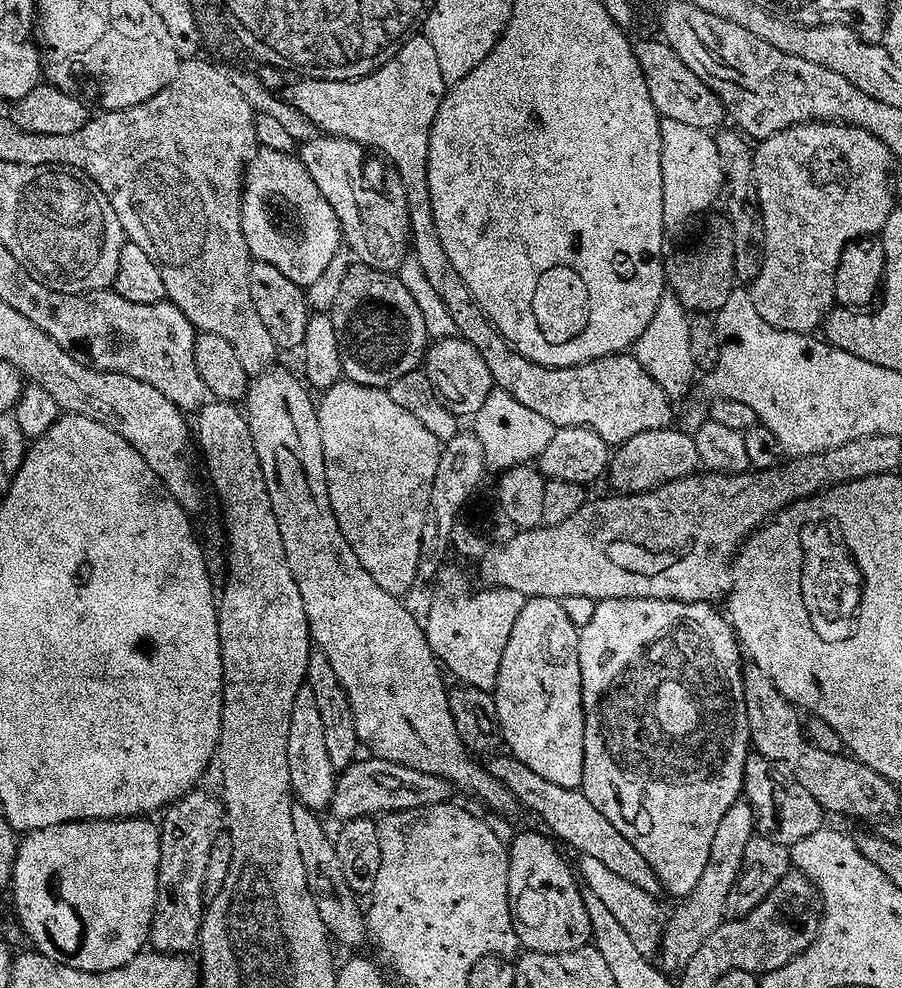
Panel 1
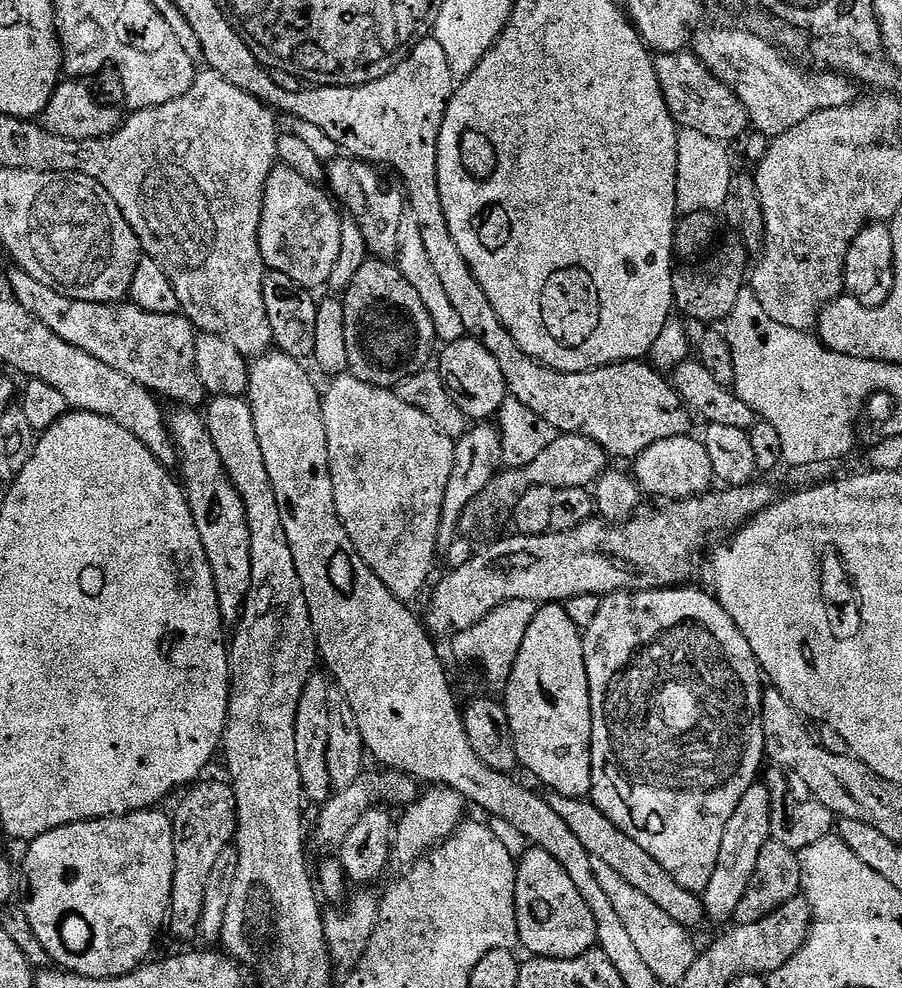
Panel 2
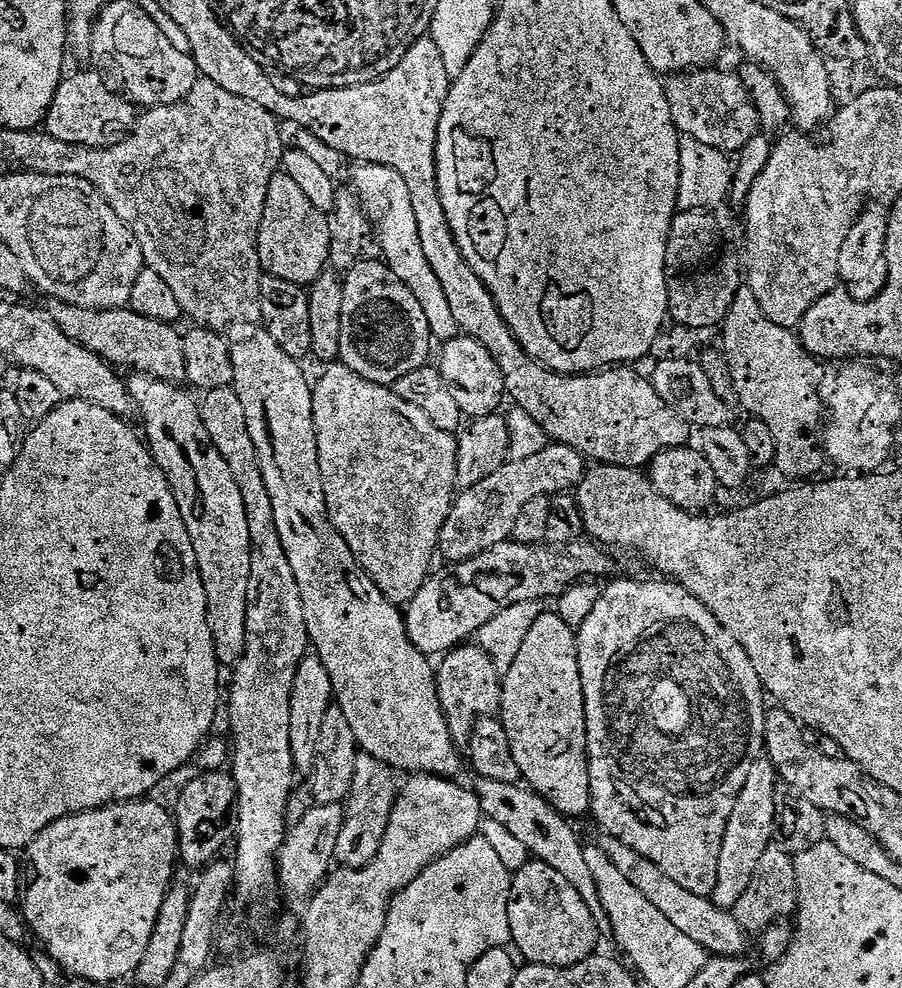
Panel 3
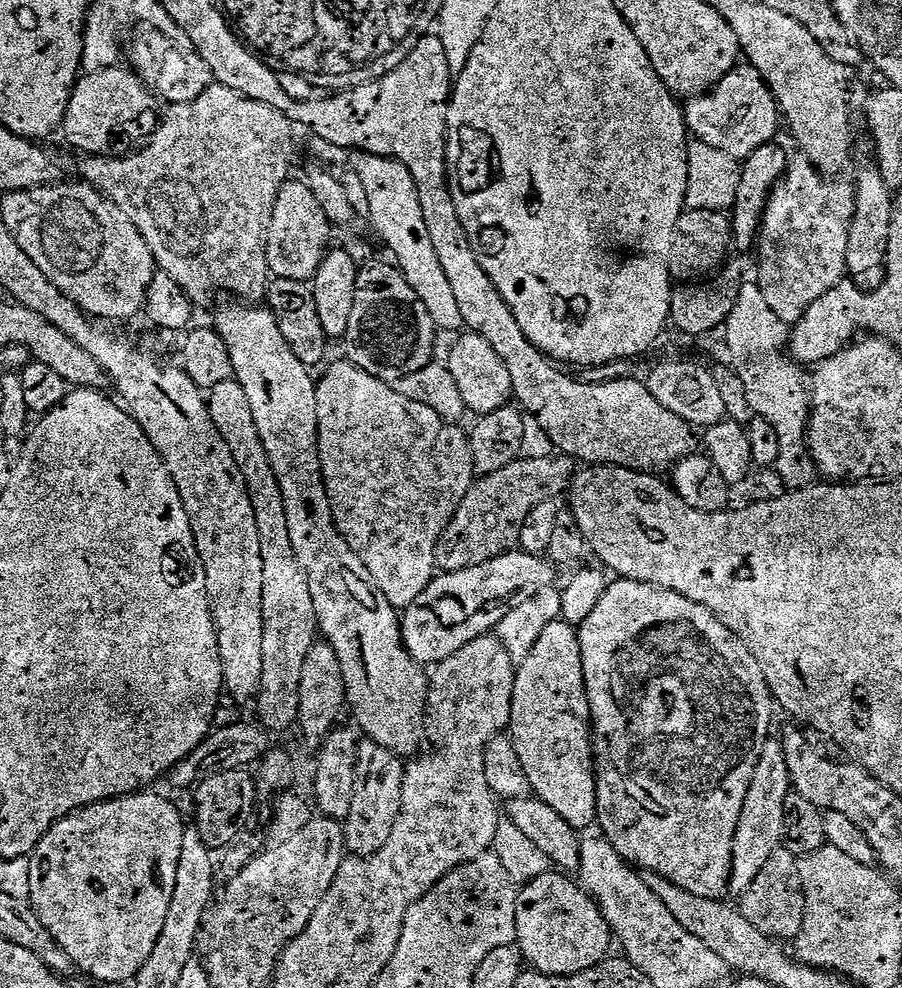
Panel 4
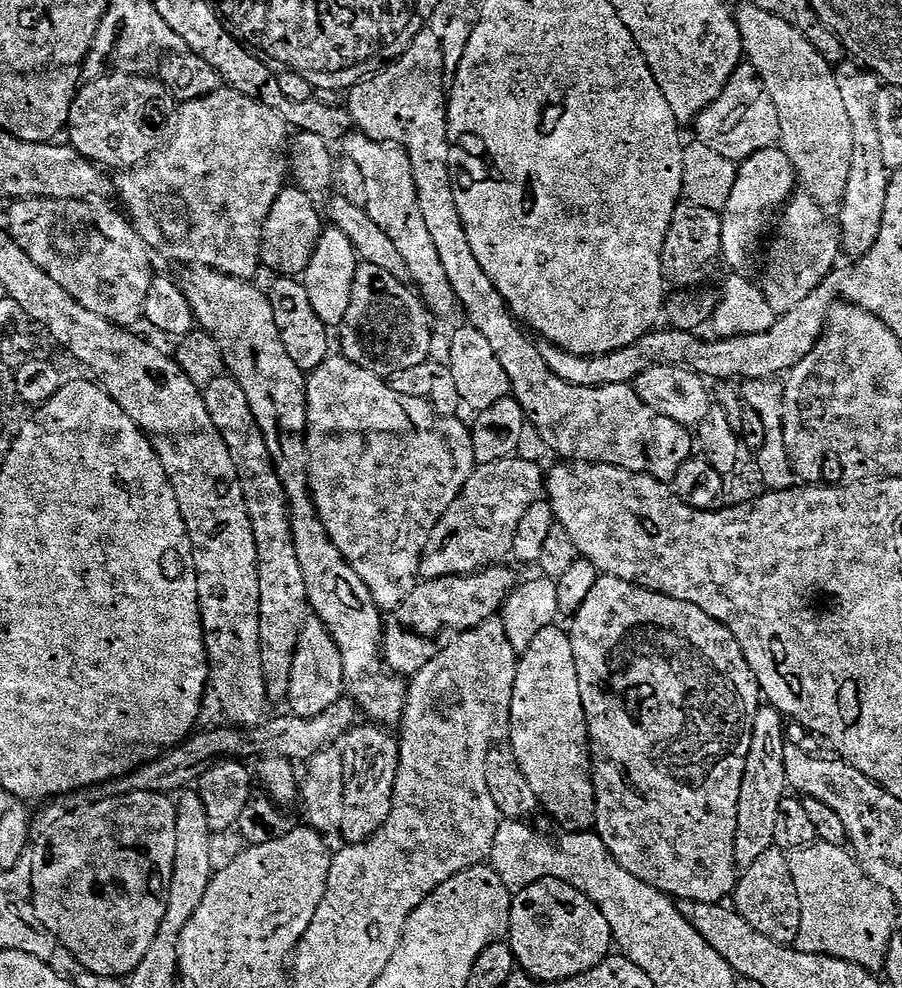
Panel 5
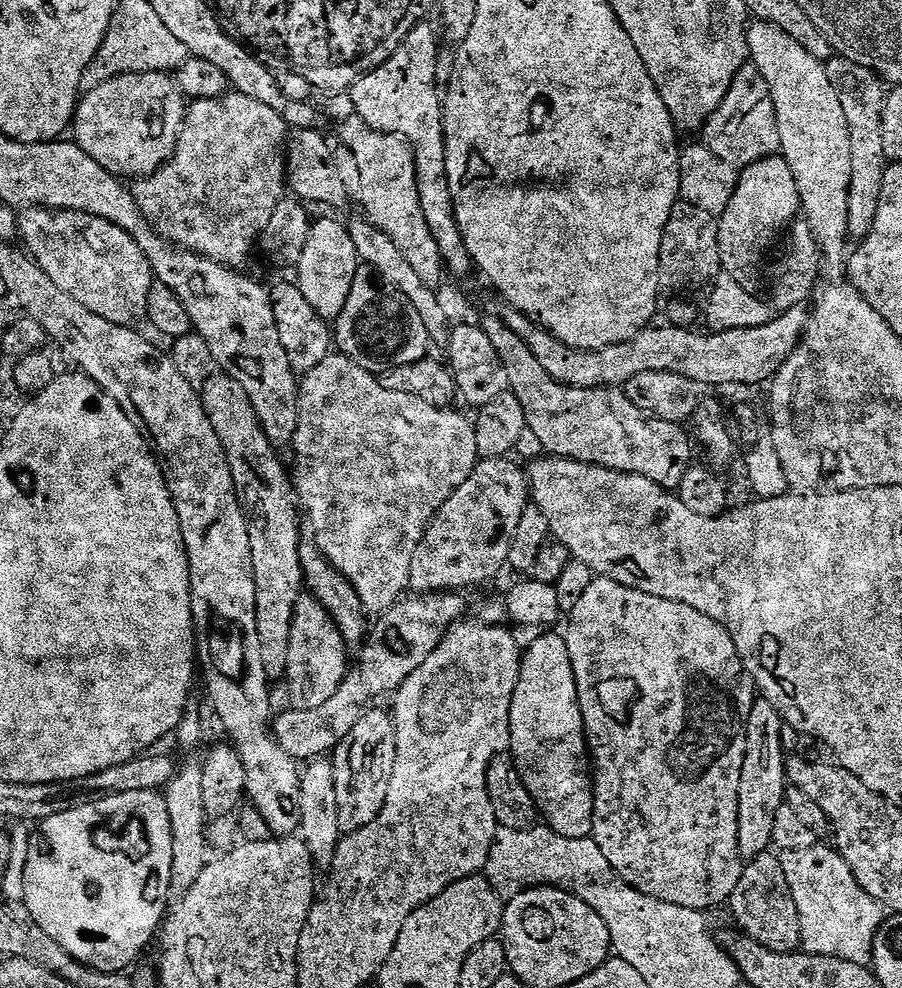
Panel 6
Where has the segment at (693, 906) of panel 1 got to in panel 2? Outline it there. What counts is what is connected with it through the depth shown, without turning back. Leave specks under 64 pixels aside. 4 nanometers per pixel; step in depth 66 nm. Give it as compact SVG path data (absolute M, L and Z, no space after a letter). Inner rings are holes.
M756 781L748 787L741 801L736 804L734 814L727 820L723 830L722 842L719 843L718 862L710 882L702 893L705 917L711 922L726 922L737 910L740 902L747 897L748 887L760 863L760 850L764 840L771 839L770 813L772 792L763 781Z

